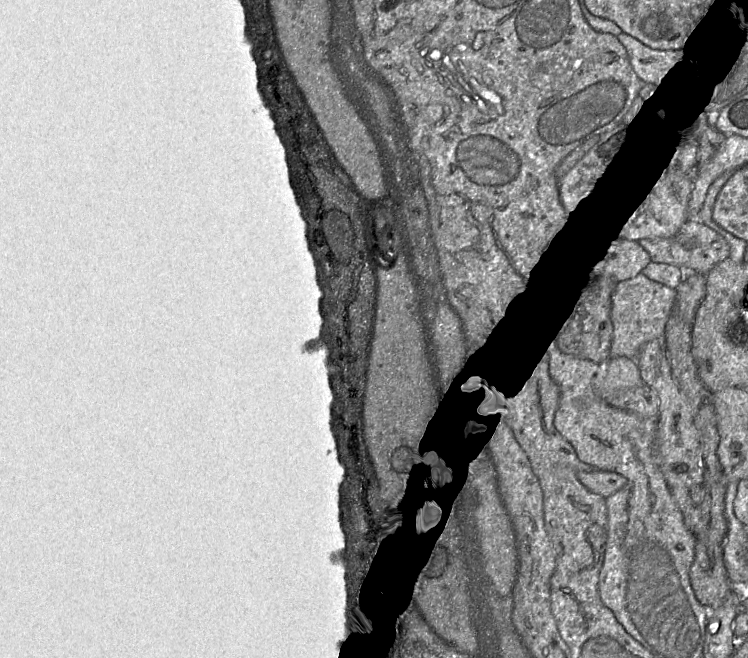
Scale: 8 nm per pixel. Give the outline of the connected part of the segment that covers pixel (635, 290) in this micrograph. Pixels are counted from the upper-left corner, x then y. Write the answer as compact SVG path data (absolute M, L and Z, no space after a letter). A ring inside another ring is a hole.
M643 274L613 286L611 322L613 336L610 356L635 359L648 342L663 337L666 323L674 310L676 289L646 278Z

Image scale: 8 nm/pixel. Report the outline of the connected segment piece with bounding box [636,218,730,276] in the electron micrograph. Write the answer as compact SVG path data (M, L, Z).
M697 218L688 219L674 236L638 242L636 245L649 255L653 263L677 266L685 272L696 272L704 276L718 263L730 257L730 247L723 236Z

